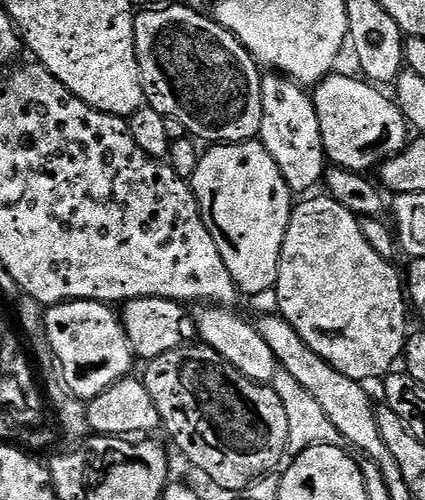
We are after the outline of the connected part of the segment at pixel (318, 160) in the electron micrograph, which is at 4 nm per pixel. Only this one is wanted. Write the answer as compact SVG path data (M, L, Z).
M268 73L261 78L262 85L262 125L258 136L259 142L274 157L286 177L288 188L293 193L308 191L326 175L326 156L322 129L318 125L316 100L308 95L299 82L280 73Z

